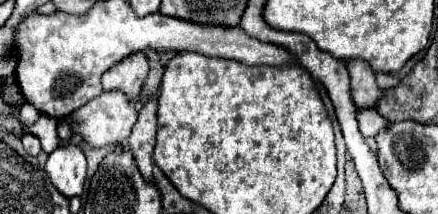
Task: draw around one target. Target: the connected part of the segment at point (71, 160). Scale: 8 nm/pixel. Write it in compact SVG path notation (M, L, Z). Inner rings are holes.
M75 144L59 146L49 154L45 172L65 198L81 196L87 174L87 162L83 150Z

